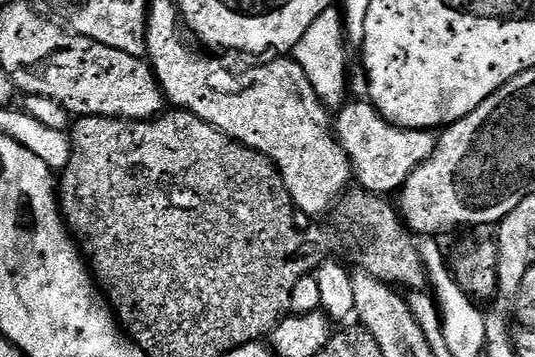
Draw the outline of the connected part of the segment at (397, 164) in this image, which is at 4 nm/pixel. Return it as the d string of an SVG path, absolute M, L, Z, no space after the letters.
M369 100L347 101L337 111L336 133L344 152L350 157L350 169L357 185L383 196L401 191L408 176L412 176L416 167L424 164L428 156L432 156L436 143L435 135L431 131L403 130L400 126L393 126L383 114L378 113L373 102Z

